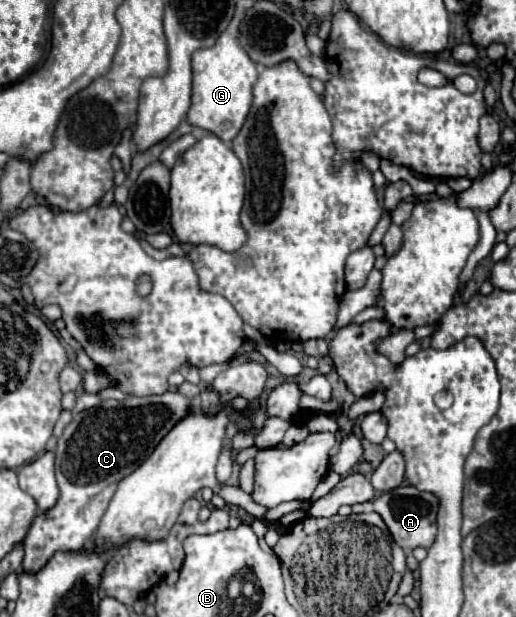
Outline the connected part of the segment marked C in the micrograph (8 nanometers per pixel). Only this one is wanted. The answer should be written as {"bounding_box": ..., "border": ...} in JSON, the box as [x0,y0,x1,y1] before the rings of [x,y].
{"bounding_box":[22,393,192,573],"border":[[[162,393],[162,395],[150,395],[150,397],[126,397],[124,401],[106,399],[98,407],[92,407],[84,413],[76,413],[72,423],[66,425],[62,437],[58,439],[56,447],[56,481],[60,487],[60,497],[56,505],[44,513],[40,513],[32,527],[28,529],[28,535],[24,539],[24,563],[22,569],[28,573],[38,571],[56,551],[78,551],[82,549],[98,529],[102,515],[106,513],[106,507],[116,491],[116,485],[130,475],[136,467],[144,463],[144,459],[154,451],[154,447],[162,441],[162,437],[190,411],[192,401],[180,393]]]}

